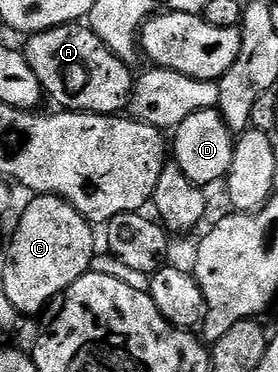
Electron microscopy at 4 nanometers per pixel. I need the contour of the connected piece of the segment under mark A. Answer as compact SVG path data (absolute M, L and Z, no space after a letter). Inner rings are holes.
M79 22L63 23L60 27L51 27L45 31L37 31L27 36L28 44L22 47L24 60L34 69L34 77L44 86L45 96L53 99L57 108L65 111L86 111L94 115L120 115L129 106L134 74L127 62L118 58L97 35L92 28Z

